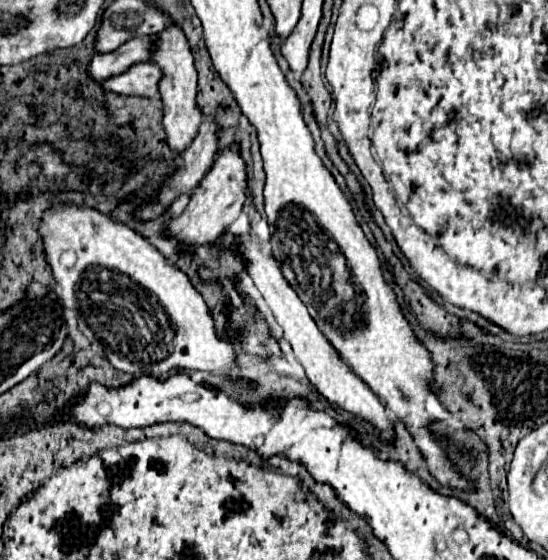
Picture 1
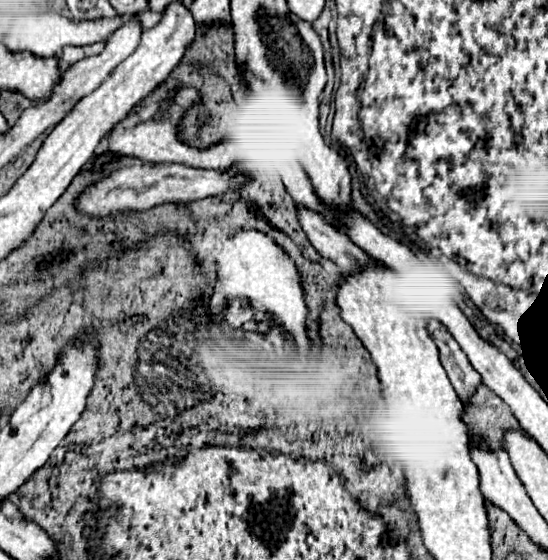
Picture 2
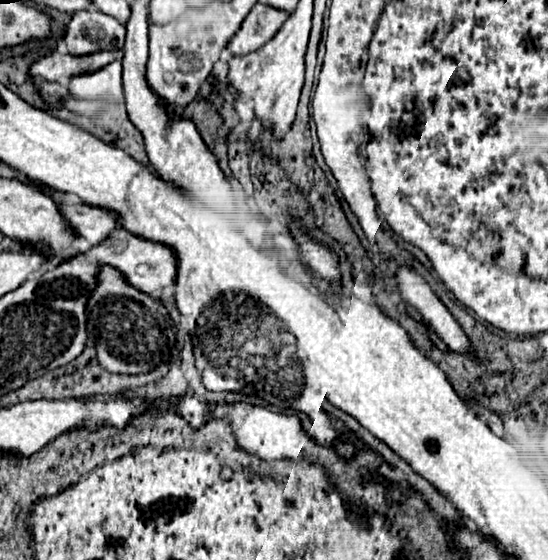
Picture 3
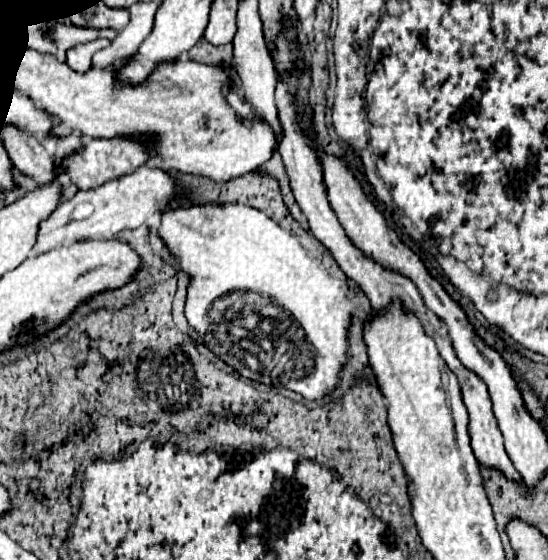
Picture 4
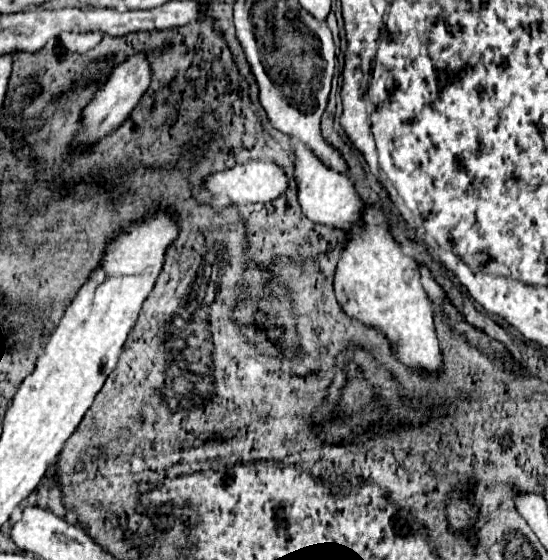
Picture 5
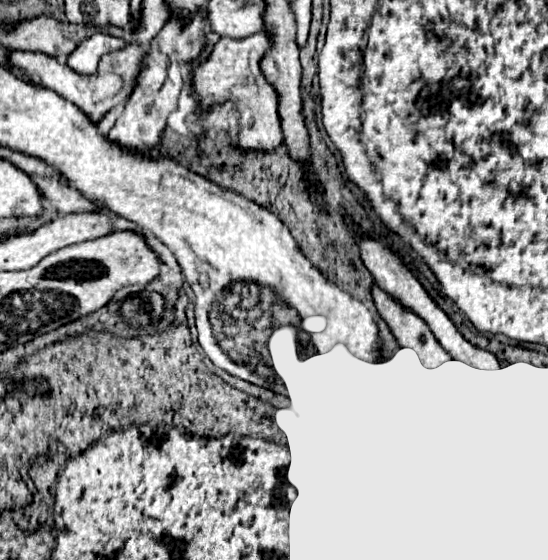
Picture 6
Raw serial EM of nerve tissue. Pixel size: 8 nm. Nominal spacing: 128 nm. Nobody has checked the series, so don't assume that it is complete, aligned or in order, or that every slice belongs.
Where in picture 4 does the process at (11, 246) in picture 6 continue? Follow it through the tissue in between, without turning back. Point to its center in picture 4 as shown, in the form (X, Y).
(125, 203)

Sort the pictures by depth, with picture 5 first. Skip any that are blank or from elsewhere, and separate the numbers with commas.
5, 2, 4, 6, 3, 1

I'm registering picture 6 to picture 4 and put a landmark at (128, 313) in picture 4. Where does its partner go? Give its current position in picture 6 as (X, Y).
(131, 304)

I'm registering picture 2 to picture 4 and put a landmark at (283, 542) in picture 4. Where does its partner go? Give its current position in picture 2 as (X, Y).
(284, 538)

